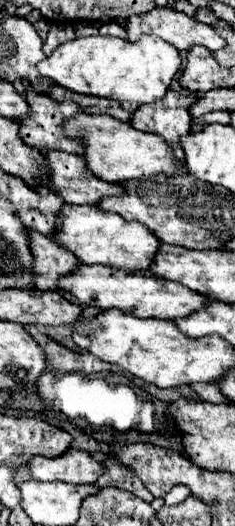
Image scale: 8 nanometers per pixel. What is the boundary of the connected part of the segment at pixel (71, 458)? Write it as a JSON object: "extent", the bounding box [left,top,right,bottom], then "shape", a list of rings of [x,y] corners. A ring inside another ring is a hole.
{"extent":[28,448,104,484],"shape":[[[68,448],[60,458],[36,456],[28,462],[34,480],[42,482],[70,482],[70,484],[92,484],[104,472],[102,464],[94,460],[88,452]]]}

